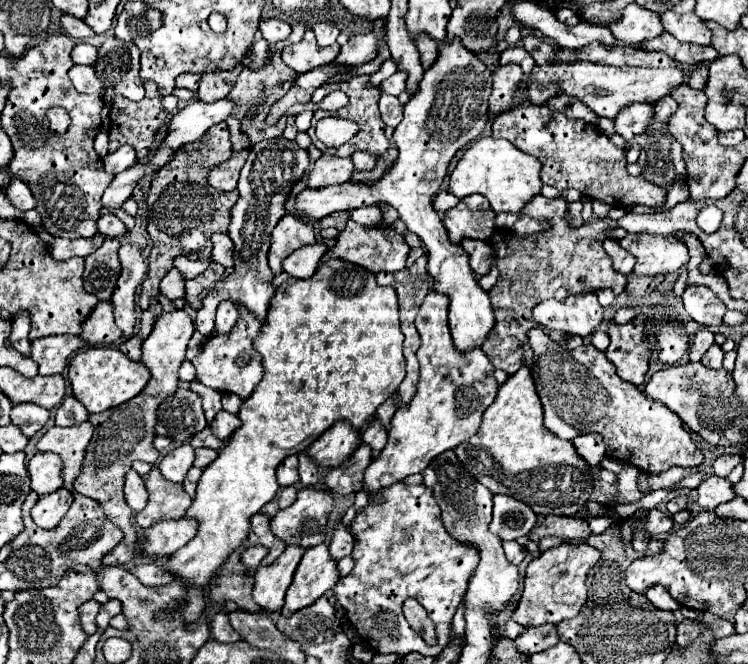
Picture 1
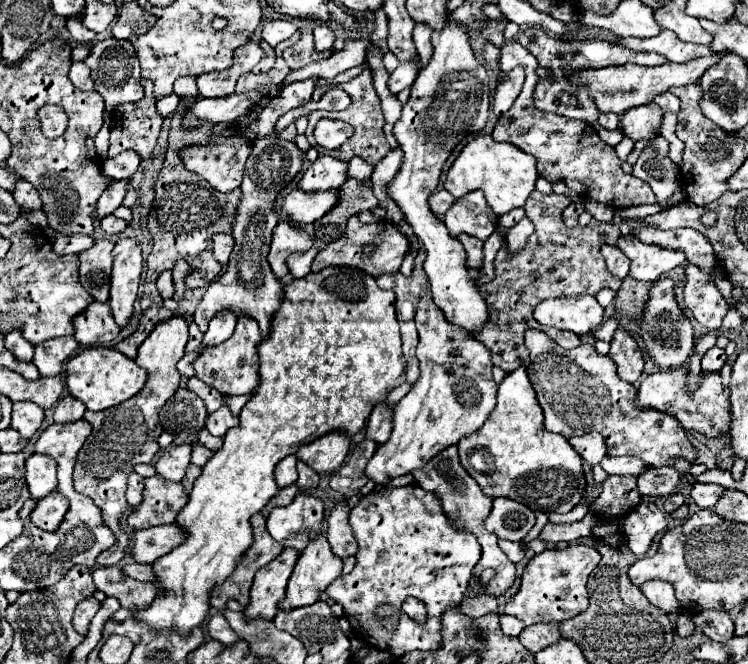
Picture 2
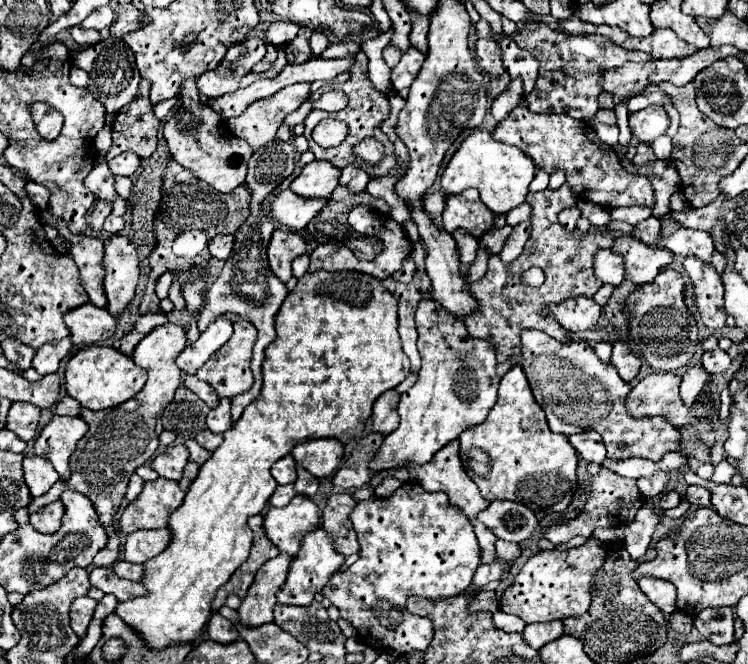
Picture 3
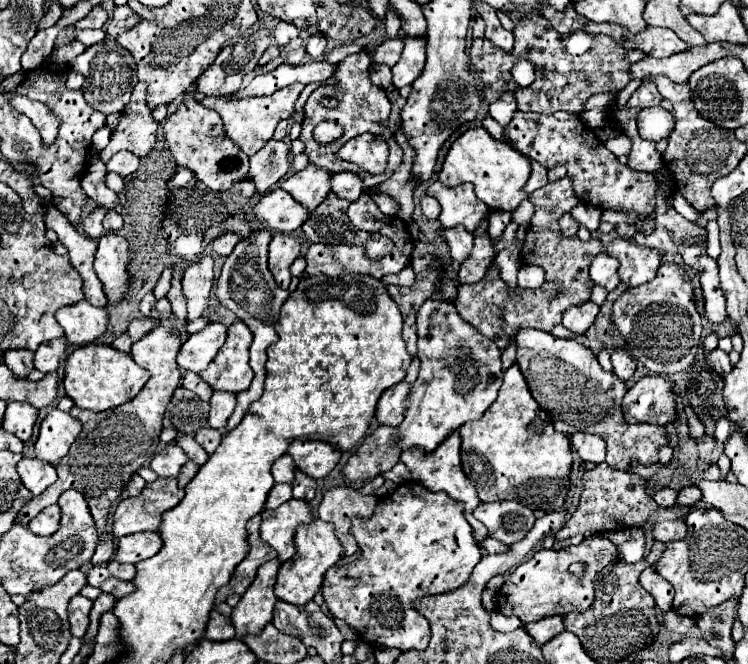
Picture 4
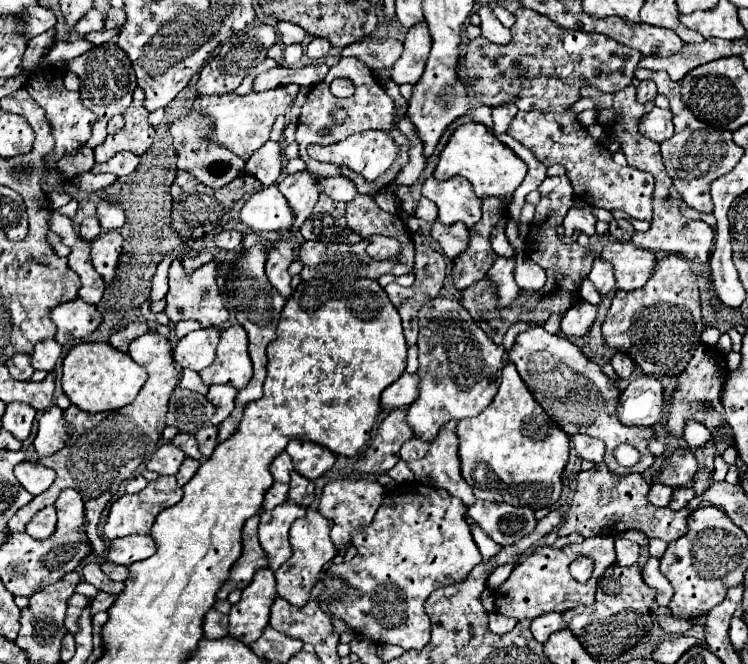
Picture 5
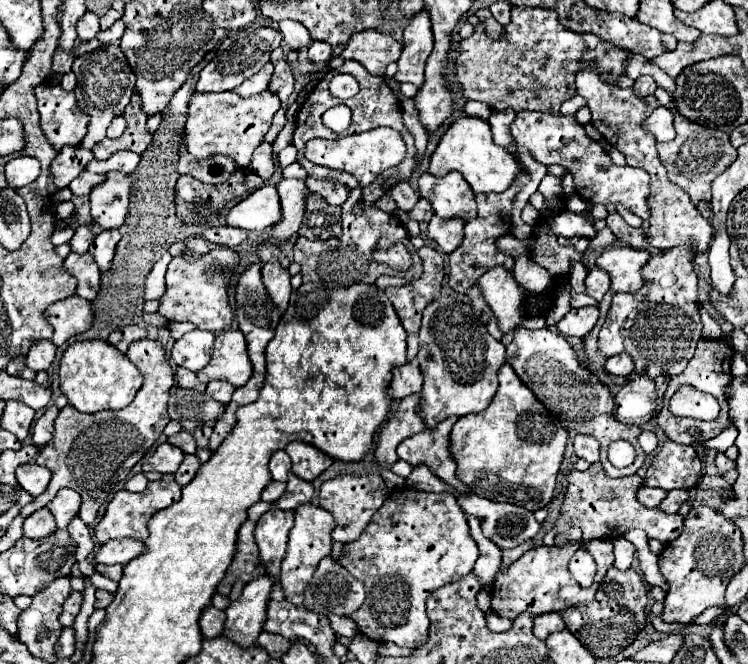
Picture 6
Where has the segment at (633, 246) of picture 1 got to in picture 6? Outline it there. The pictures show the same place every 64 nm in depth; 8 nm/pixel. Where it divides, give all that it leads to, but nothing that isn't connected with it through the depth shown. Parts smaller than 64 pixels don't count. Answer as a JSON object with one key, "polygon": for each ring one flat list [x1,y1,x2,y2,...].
{"polygon":[[610,246,598,258,598,268,610,272,612,278,612,292,636,292,642,288,642,266,648,262,650,252,638,250,632,246]]}

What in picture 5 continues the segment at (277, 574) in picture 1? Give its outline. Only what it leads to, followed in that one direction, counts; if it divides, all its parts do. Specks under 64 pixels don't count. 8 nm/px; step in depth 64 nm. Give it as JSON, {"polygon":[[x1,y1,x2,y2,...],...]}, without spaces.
{"polygon":[[270,568,256,572,252,584,244,588,242,600,230,610,230,636,250,644,254,642,270,620,270,606,276,600,276,582]]}

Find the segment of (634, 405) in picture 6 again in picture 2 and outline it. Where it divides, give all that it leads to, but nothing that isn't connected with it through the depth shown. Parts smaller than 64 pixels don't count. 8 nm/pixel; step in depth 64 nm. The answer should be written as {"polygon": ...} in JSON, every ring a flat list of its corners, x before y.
{"polygon":[[688,366,682,368,670,368,670,370,660,370,656,374,650,374,638,388,638,398,636,406,640,408,660,408,660,412,670,412,670,416,676,416,680,420,684,430,696,430,708,438,716,438,720,434,730,432,732,424,732,412,730,412,730,392,724,388,720,372,702,372,704,380,698,390,692,394,686,392,686,376,688,376]]}

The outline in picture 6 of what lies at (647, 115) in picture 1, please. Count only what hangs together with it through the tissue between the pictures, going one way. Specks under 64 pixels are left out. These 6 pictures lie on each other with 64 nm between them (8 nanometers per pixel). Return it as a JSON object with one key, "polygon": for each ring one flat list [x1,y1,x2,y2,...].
{"polygon":[[656,108,648,120,642,122,642,128,650,134,654,134,654,138,658,142,668,142,676,136,674,124,672,124,672,112,668,108]]}

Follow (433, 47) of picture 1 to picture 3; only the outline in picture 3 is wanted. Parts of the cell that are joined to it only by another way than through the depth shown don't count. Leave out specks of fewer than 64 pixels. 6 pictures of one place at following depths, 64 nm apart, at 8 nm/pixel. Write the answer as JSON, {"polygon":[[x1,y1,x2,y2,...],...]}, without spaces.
{"polygon":[[409,8,407,10,412,19,412,34,410,34,412,45,416,46,422,54,426,55,428,52,428,40,426,40,426,36,428,36,429,32,429,18,412,12]]}

